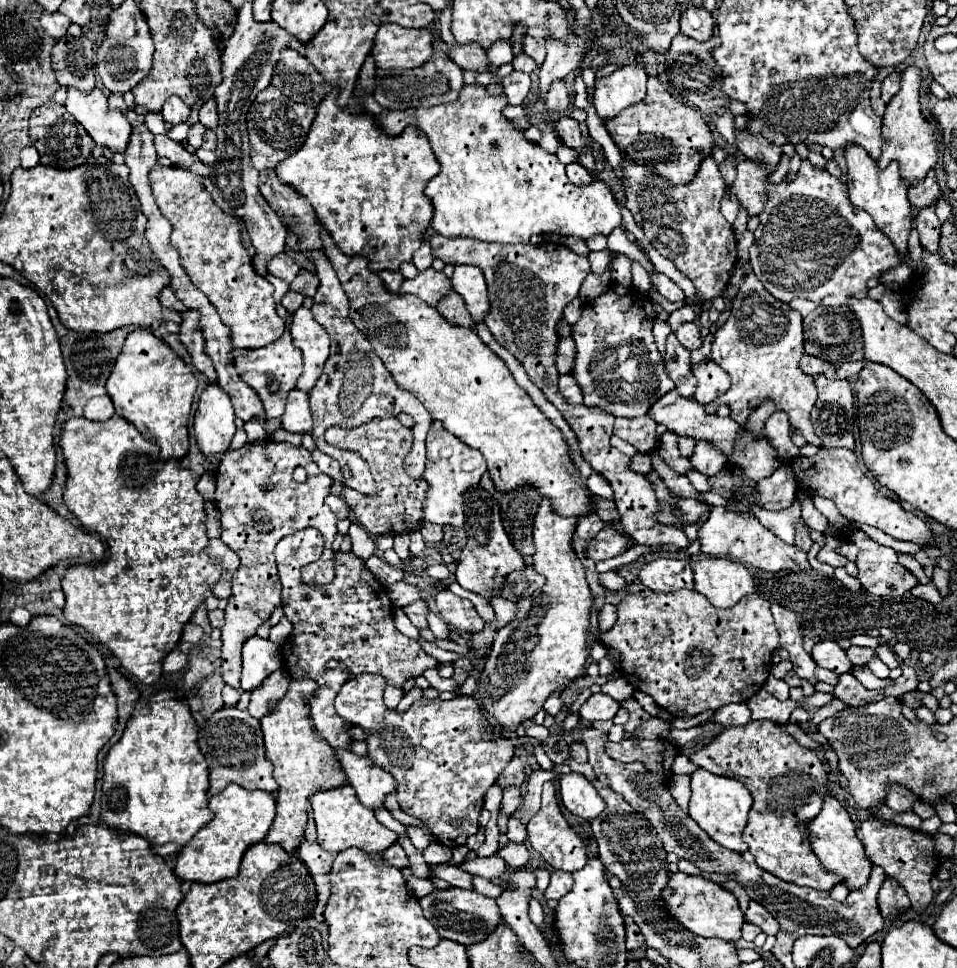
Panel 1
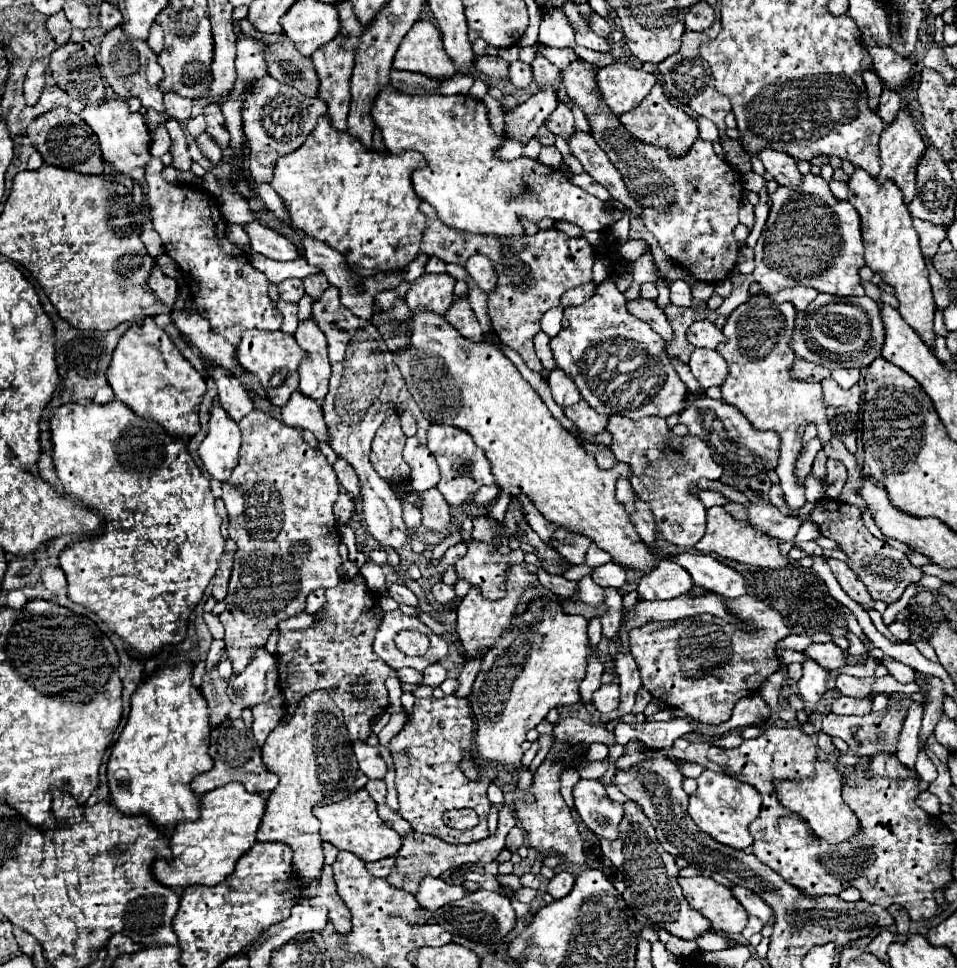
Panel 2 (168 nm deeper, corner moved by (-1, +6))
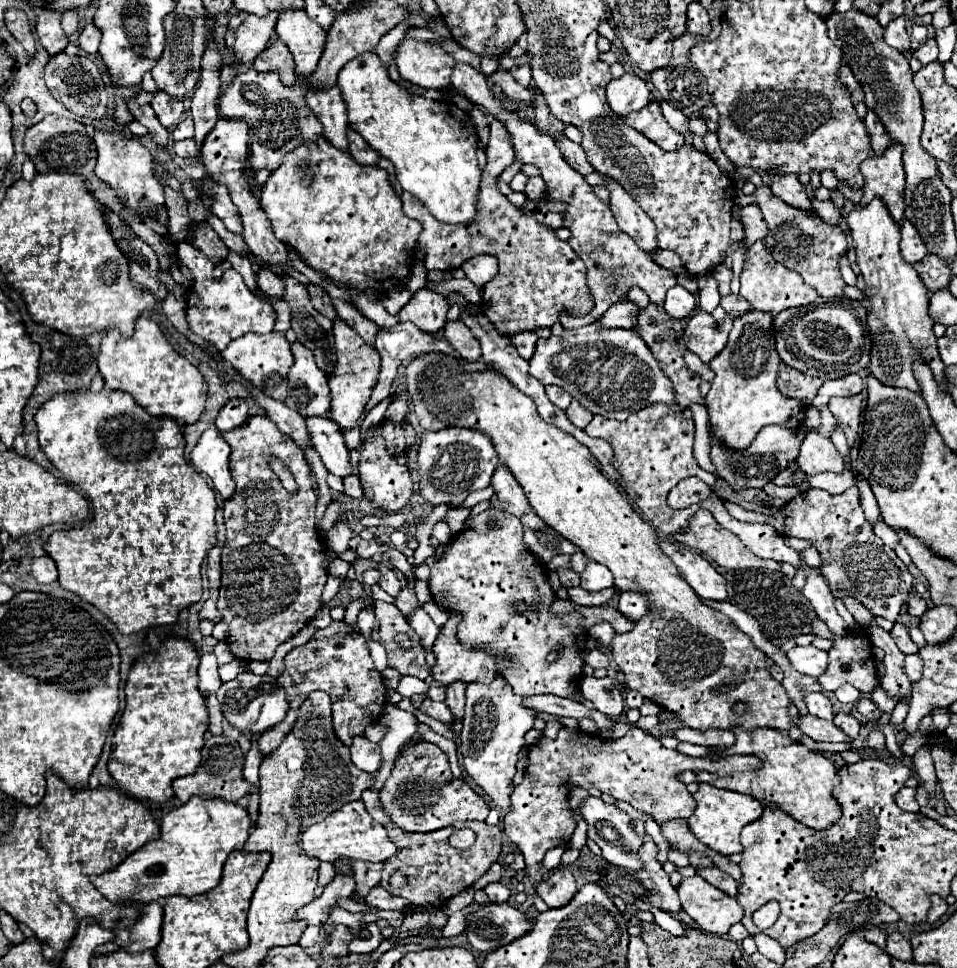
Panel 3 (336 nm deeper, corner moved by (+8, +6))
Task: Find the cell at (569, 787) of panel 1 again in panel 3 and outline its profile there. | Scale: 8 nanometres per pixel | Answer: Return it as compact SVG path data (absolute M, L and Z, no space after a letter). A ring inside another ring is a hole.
M587 797L587 799L581 801L579 811L581 811L583 819L589 825L587 837L593 839L601 847L603 859L607 859L611 865L621 865L621 867L627 867L627 869L641 869L643 867L643 861L635 853L641 847L643 841L641 841L641 837L637 833L631 831L631 827L629 827L631 819L621 809L617 809L611 803L605 803L599 797Z

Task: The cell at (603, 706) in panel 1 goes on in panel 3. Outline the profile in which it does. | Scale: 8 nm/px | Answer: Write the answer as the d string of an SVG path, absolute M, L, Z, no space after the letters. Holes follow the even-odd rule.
M583 677L581 679L581 693L589 699L597 711L607 717L617 717L625 711L625 701L621 695L619 685L611 677Z

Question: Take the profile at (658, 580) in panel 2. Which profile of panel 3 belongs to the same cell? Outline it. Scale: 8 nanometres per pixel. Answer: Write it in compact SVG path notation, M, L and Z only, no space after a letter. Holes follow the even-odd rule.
M623 591L619 595L619 605L617 609L627 615L629 619L641 619L647 611L649 611L649 603L647 603L647 595L643 595L643 591Z

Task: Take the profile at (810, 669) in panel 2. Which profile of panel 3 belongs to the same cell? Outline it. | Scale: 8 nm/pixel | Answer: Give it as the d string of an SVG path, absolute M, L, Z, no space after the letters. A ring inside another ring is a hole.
M807 693L805 695L805 703L811 715L821 717L821 719L833 719L833 709L831 709L831 701L823 695L823 693Z

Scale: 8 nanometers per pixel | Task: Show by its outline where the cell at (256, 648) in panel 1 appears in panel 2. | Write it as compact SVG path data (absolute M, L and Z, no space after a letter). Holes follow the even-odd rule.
M266 649L256 651L252 663L234 679L230 679L226 693L232 703L242 705L244 709L252 709L258 703L268 703L280 693L276 657Z

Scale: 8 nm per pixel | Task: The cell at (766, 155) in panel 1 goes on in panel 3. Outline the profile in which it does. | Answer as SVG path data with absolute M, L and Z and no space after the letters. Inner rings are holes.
M769 175L769 181L771 181L769 187L771 187L773 195L783 199L785 203L799 207L799 209L813 209L811 201L805 193L805 187L797 179L797 175L779 175L779 179L775 179L775 175Z

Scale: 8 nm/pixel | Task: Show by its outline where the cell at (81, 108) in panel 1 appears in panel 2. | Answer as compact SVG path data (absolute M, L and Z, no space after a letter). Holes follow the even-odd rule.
M106 99L102 105L88 105L80 117L96 133L102 149L102 159L112 165L114 171L128 175L138 185L144 185L144 169L150 161L150 131L140 113L132 113L128 103L120 99Z

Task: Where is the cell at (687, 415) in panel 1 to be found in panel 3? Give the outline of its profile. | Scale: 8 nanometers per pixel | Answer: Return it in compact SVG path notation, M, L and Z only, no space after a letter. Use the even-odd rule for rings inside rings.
M767 425L759 431L759 435L753 439L751 447L747 447L745 451L735 451L731 447L725 447L721 439L717 439L713 433L711 433L711 461L713 461L713 467L717 469L717 473L735 489L735 491L741 491L741 489L747 489L747 487L753 487L753 489L761 489L763 485L767 485L777 473L781 473L789 461L793 461L799 453L799 447L805 439L805 429L797 429L797 431L791 431L787 427L779 427L779 425Z

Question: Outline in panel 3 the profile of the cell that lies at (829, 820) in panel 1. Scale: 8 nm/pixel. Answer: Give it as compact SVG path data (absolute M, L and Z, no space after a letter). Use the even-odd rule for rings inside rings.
M761 727L761 729L735 729L735 745L733 747L721 747L723 755L733 755L733 753L753 753L765 759L763 767L759 771L747 771L747 773L735 773L729 777L717 777L711 773L697 771L697 783L705 781L721 789L737 791L737 793L747 793L759 801L765 803L775 803L781 807L785 813L789 813L793 819L799 823L815 829L815 831L825 831L829 829L835 821L841 817L841 807L833 797L833 789L839 785L839 775L831 759L827 759L821 753L809 751L805 745L795 743L787 735Z

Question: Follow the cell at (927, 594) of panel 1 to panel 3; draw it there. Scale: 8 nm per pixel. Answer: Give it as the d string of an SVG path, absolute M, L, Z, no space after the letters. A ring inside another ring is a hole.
M911 595L909 597L909 603L907 603L907 611L915 617L921 617L925 611L927 611L927 603L921 595Z

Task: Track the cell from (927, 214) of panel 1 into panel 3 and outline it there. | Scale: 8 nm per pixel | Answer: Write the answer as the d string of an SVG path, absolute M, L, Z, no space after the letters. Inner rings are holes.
M903 221L901 235L903 235L901 253L907 263L917 263L919 259L923 259L927 255L927 247L925 247L923 239L919 237L919 233L915 231L915 227L909 221Z

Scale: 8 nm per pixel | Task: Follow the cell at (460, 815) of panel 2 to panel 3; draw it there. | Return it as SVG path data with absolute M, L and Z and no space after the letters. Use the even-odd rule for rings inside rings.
M464 821L463 828L473 829L477 833L477 841L471 849L461 849L459 851L459 849L453 849L453 847L447 845L447 837L459 827L460 825L455 823L451 827L439 829L439 831L433 831L433 833L407 833L407 831L401 831L399 827L389 829L389 839L397 845L397 855L393 855L391 859L387 859L383 863L383 875L385 875L383 883L387 883L387 875L401 869L405 875L409 875L409 885L401 887L401 889L393 889L389 885L385 885L385 887L393 895L401 895L401 897L409 899L413 905L441 907L443 901L447 899L447 889L445 887L451 887L451 897L453 897L459 891L473 885L491 867L491 863L497 861L497 857L501 853L503 833L501 833L499 825L487 825L487 823L481 823L481 821Z

